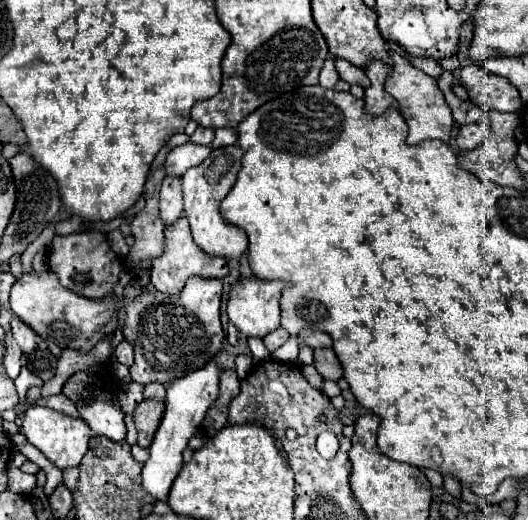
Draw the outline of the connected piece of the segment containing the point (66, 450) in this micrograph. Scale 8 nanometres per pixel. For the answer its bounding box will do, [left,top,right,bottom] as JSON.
[22,406,92,470]

